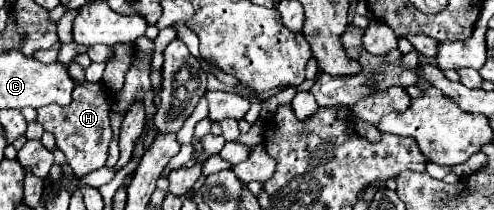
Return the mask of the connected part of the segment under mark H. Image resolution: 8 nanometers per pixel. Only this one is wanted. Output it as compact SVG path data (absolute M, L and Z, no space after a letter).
M75 81L73 101L67 107L47 105L37 109L37 121L43 125L45 131L53 133L57 139L57 147L65 153L73 173L83 177L93 169L99 169L106 164L109 155L109 144L113 138L113 131L109 125L109 109L113 103L113 93L107 91L103 83L87 83Z

